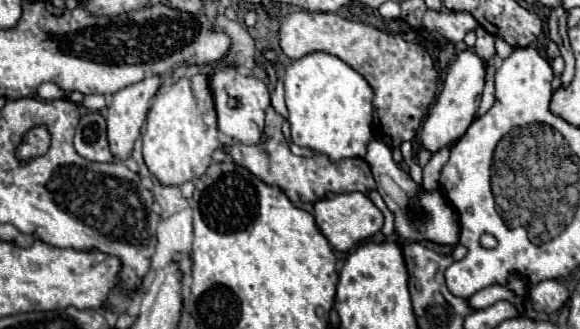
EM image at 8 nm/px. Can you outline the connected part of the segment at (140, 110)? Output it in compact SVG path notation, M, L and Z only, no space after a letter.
M150 77L112 95L106 123L110 151L116 161L126 161L130 157L134 141L138 139L142 123L146 119L150 99L156 95L158 85L160 77Z

